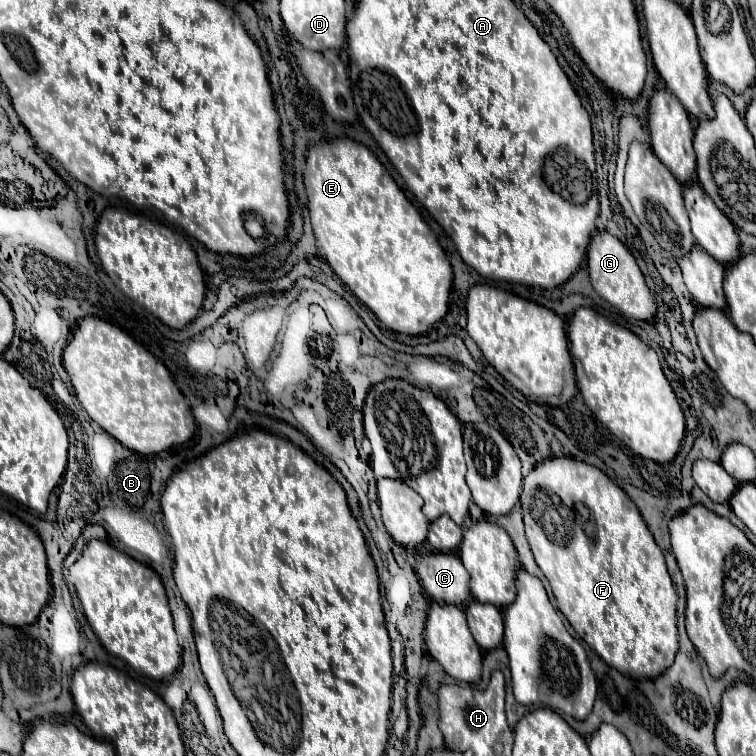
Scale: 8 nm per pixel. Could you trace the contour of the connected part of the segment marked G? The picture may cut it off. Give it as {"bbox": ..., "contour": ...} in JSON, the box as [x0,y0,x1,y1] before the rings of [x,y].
{"bbox":[587,231,657,321],"contour":[[[595,231],[587,249],[587,265],[597,295],[601,295],[609,305],[619,309],[627,317],[639,321],[653,321],[657,313],[657,299],[649,291],[635,257],[627,251],[627,247],[617,237],[613,237],[609,231]]]}

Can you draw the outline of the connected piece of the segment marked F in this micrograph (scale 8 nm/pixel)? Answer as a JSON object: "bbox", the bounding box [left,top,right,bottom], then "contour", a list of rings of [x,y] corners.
{"bbox":[521,457,677,677],"contour":[[[555,457],[545,459],[541,465],[537,465],[525,479],[523,479],[523,493],[521,493],[521,505],[523,505],[523,521],[525,521],[525,535],[529,541],[529,547],[533,551],[535,563],[547,577],[553,595],[557,599],[559,611],[565,615],[565,619],[571,623],[571,627],[579,633],[579,637],[613,669],[619,673],[625,673],[627,677],[659,677],[673,665],[675,653],[677,653],[677,625],[675,625],[675,605],[677,605],[677,591],[671,581],[671,575],[665,565],[663,551],[657,547],[651,531],[647,529],[639,509],[631,501],[631,497],[617,487],[603,471],[599,471],[593,465],[587,465],[583,461],[575,461],[569,457]]]}

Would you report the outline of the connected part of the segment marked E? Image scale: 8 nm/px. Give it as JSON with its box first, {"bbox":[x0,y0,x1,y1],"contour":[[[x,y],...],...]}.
{"bbox":[303,137,453,335],"contour":[[[347,137],[334,139],[333,143],[321,141],[313,145],[307,153],[303,179],[311,225],[325,261],[387,329],[405,335],[421,335],[447,315],[453,285],[451,263],[419,211],[365,145]]]}

